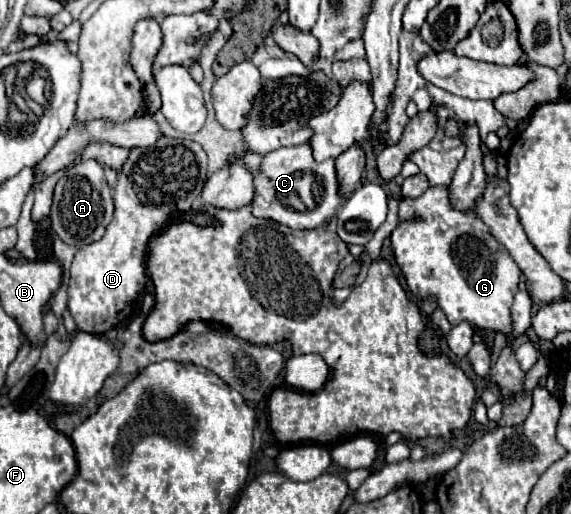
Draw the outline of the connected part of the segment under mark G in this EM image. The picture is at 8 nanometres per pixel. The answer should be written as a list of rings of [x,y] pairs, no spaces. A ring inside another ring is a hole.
[[[444,186],[428,188],[420,198],[402,198],[398,216],[400,216],[400,224],[392,232],[392,246],[394,246],[396,262],[406,276],[408,290],[418,300],[426,296],[436,298],[438,308],[444,310],[450,324],[458,324],[464,318],[474,328],[490,328],[490,330],[508,334],[512,324],[510,306],[512,306],[514,294],[518,292],[518,282],[522,272],[518,264],[512,260],[512,256],[508,256],[508,250],[492,236],[490,228],[474,214],[464,214],[454,210],[448,200],[448,188]],[[416,216],[420,216],[420,220],[410,222]]]

